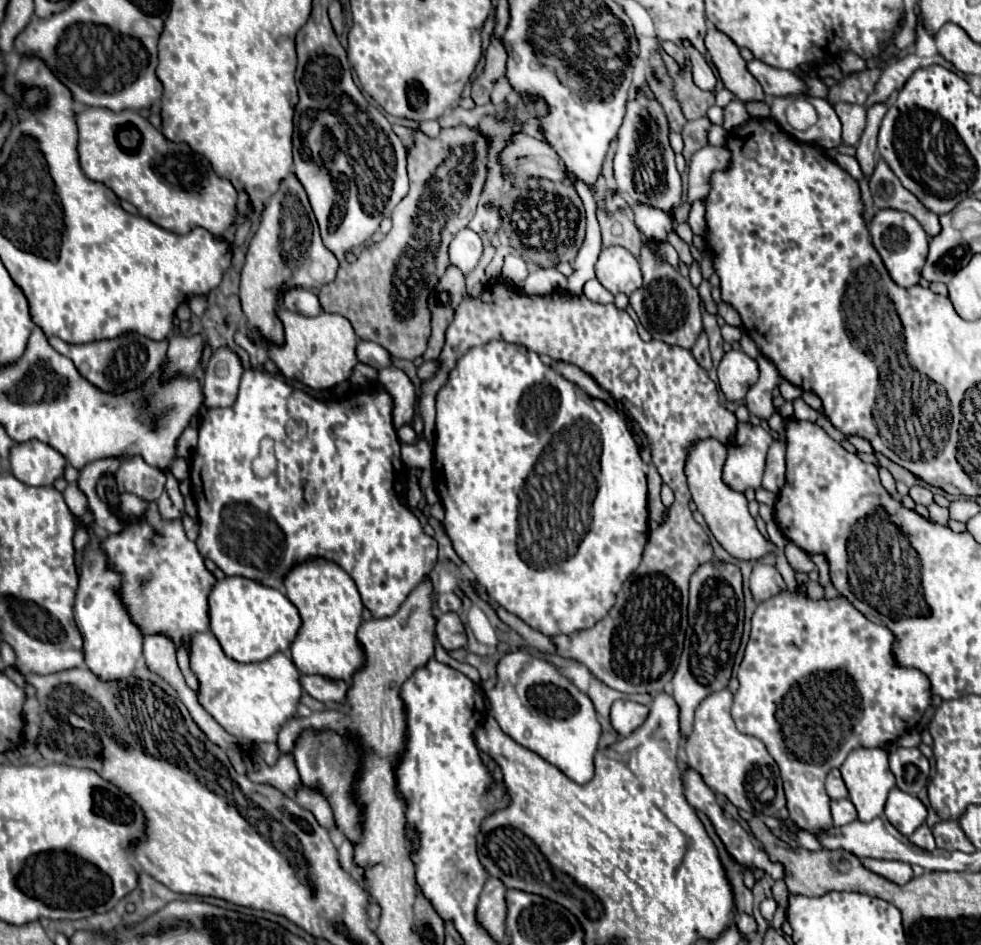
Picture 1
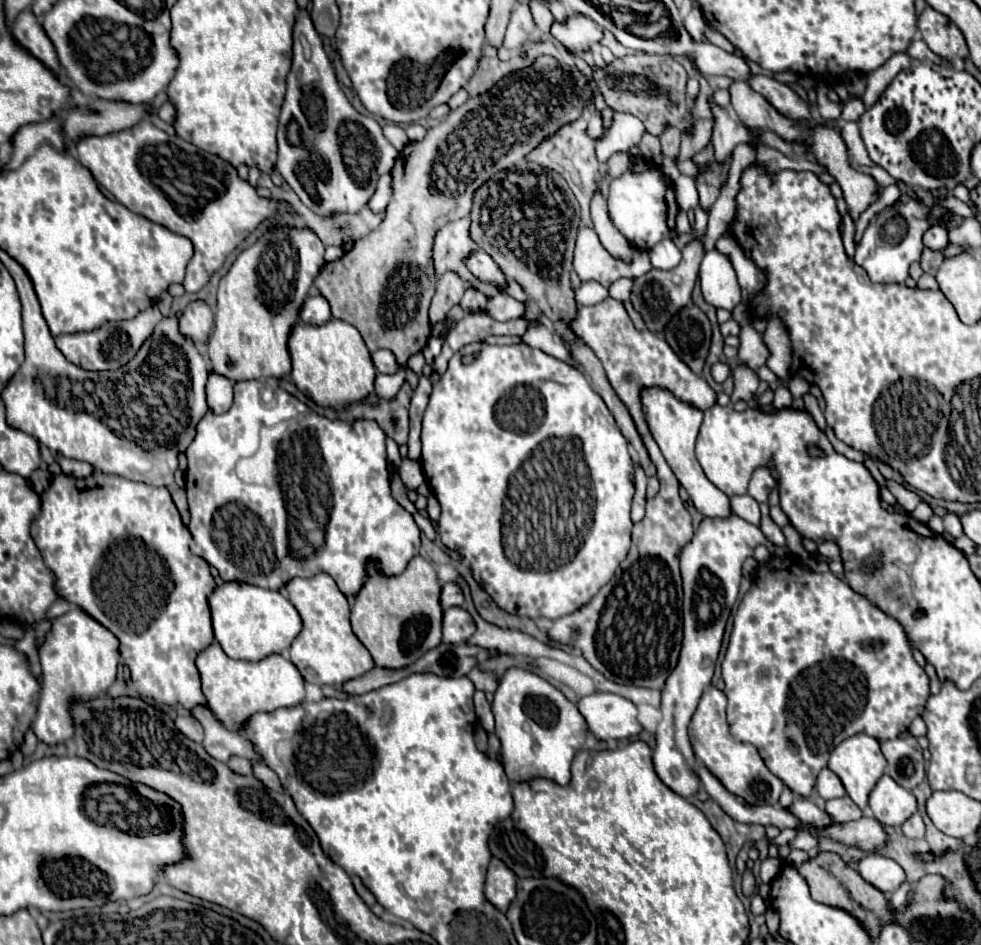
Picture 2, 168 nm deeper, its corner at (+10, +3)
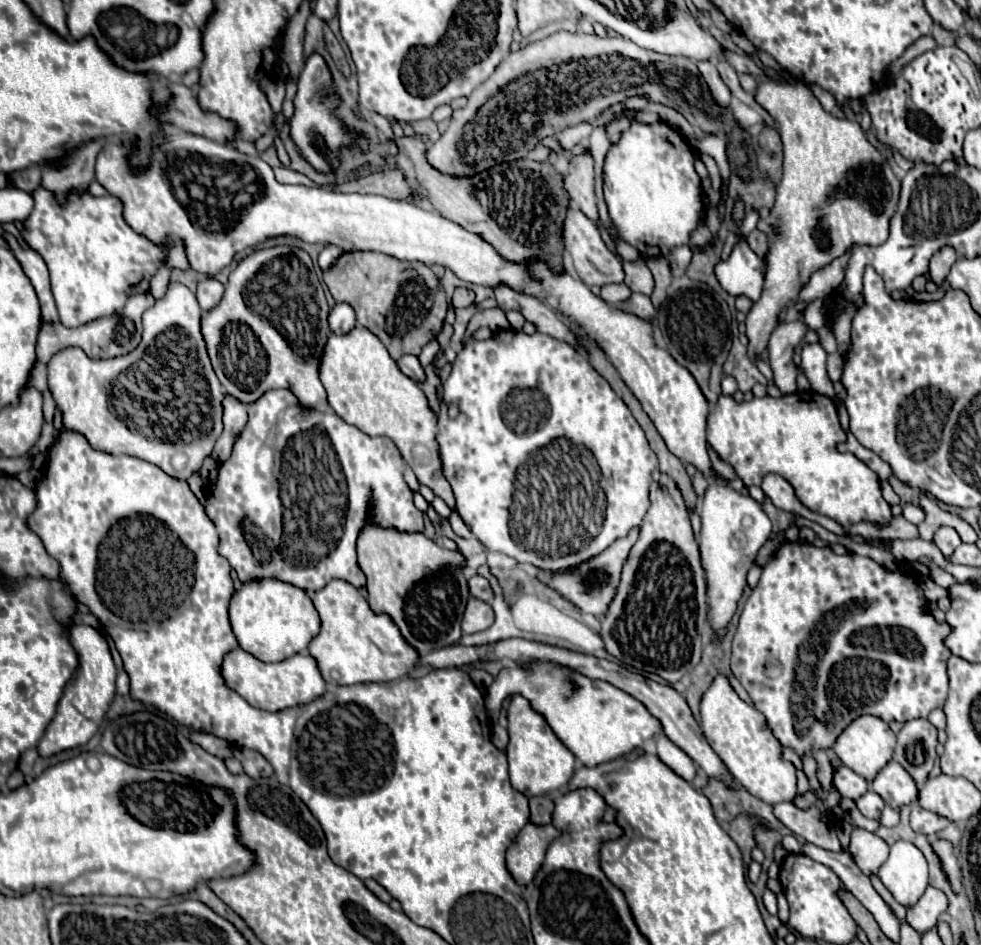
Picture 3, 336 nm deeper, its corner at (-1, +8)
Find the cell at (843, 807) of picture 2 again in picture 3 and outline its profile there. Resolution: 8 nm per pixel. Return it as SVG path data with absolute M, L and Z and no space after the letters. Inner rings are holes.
M874 791L864 793L860 799L856 799L856 807L860 809L860 813L868 819L878 819L880 811L884 809L884 801L882 797L878 797Z

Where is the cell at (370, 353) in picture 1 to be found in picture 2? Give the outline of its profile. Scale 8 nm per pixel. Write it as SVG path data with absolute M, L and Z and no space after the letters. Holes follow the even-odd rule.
M377 350L371 354L371 358L381 374L395 374L399 370L399 364L395 360L395 354L391 354L391 350Z

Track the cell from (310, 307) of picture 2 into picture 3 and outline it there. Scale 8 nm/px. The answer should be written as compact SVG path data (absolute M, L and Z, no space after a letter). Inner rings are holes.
M336 303L336 307L330 311L328 315L328 325L334 333L342 335L348 333L354 325L356 325L356 317L354 317L354 309L348 303Z

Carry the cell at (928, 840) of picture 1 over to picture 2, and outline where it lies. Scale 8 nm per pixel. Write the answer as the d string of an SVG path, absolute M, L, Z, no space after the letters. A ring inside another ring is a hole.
M915 812L911 818L907 818L903 824L901 824L901 830L907 838L923 838L925 836L925 824L923 824L923 818L919 812Z

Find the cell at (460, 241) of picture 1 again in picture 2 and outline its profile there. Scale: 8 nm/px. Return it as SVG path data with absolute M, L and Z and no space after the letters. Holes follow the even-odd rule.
M477 250L475 254L471 254L467 258L467 266L469 270L481 280L481 282L489 282L495 288L499 288L499 292L505 292L507 288L507 280L503 276L503 272L499 270L499 266L493 262L493 258L481 250Z

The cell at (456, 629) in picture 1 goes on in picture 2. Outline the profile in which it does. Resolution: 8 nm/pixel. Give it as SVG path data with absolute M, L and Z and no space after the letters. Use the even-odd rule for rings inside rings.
M445 608L443 614L443 642L463 644L475 632L475 622L465 608Z

